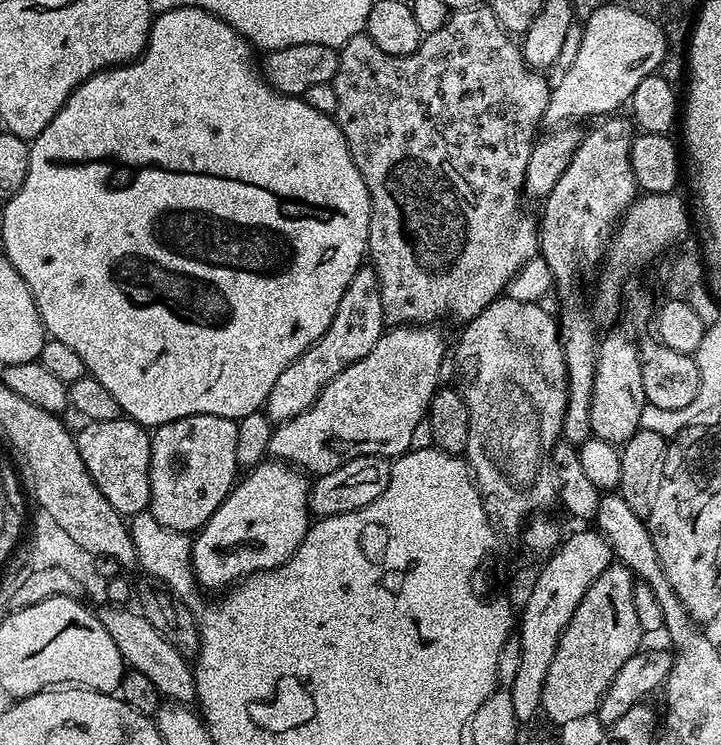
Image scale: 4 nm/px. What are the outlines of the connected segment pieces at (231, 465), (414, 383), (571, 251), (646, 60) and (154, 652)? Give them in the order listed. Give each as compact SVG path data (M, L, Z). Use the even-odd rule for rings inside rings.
M187 416L169 424L162 424L151 433L150 446L150 515L162 526L175 532L195 534L222 506L237 483L238 430L237 421L221 416Z
M414 324L385 330L378 342L374 342L374 350L370 350L366 358L358 358L358 362L346 366L346 370L342 370L342 374L338 374L322 394L318 394L314 406L302 410L298 418L290 418L285 424L273 427L268 456L299 468L301 473L317 477L330 474L330 470L338 470L338 466L346 466L346 462L354 462L354 458L404 455L413 447L412 439L419 428L421 431L430 402L442 384L440 371L444 368L444 336L436 328L439 327L432 324Z
M612 114L597 124L600 125L583 135L570 166L562 170L562 178L554 182L554 190L550 190L550 194L544 197L544 213L538 216L538 255L546 262L546 266L550 266L554 296L560 299L558 323L568 375L562 440L575 446L593 439L590 402L594 398L594 374L598 357L596 324L592 321L589 301L588 304L584 301L580 279L584 276L584 268L590 267L599 256L601 259L607 253L620 217L636 201L638 195L634 170L630 166L633 121L628 118L623 120L620 114Z
M605 2L600 8L587 13L584 24L584 33L579 33L580 45L578 55L567 61L568 69L564 72L564 77L560 80L560 85L552 88L552 93L546 106L546 114L543 123L548 126L560 126L565 122L580 122L587 116L604 118L609 114L620 110L620 107L627 105L632 99L634 90L642 78L653 75L656 68L665 63L670 51L668 41L664 39L664 30L660 25L654 23L649 16L643 16L640 12L635 12L623 3L612 4Z
M106 606L99 609L100 620L106 626L106 634L114 638L114 646L118 646L118 654L122 654L125 665L131 671L146 674L154 686L158 686L161 697L175 702L177 705L192 706L196 704L196 678L191 663L139 611L131 612L128 606Z

